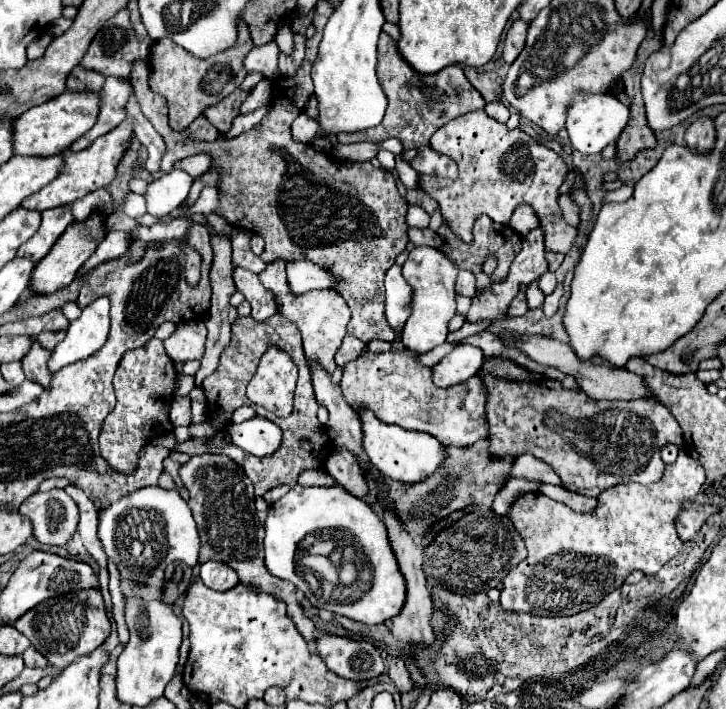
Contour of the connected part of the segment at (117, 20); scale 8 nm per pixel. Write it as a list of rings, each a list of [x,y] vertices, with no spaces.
[[[121,9],[115,17],[111,17],[109,21],[105,21],[105,27],[97,33],[97,37],[93,37],[85,57],[81,59],[81,67],[83,69],[89,69],[89,71],[95,71],[95,73],[101,73],[105,77],[119,77],[119,79],[127,79],[129,77],[129,71],[131,71],[131,63],[133,59],[137,57],[143,57],[147,59],[149,57],[149,47],[151,47],[151,39],[143,39],[143,41],[137,41],[131,25],[129,25],[129,11],[127,9]]]

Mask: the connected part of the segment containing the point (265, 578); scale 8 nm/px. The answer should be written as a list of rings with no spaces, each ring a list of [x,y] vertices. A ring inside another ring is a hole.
[[[201,455],[191,457],[189,463],[181,465],[179,475],[189,491],[189,507],[195,515],[195,523],[199,527],[201,535],[201,553],[199,563],[205,561],[221,561],[233,567],[239,573],[241,583],[253,585],[255,589],[261,589],[261,593],[271,593],[275,597],[281,597],[287,605],[289,617],[295,621],[297,629],[303,633],[303,637],[313,643],[321,633],[315,629],[315,625],[303,615],[301,605],[295,599],[295,587],[287,581],[279,581],[271,573],[267,573],[261,553],[263,553],[263,537],[265,531],[255,515],[255,497],[253,497],[253,485],[241,473],[241,467],[233,465],[227,457],[221,455]]]

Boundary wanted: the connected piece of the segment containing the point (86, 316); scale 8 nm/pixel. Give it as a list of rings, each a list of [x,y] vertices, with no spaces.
[[[99,297],[89,307],[83,309],[79,319],[71,321],[67,337],[61,343],[57,343],[47,361],[49,371],[55,373],[65,365],[89,359],[103,347],[107,335],[109,335],[109,299]]]

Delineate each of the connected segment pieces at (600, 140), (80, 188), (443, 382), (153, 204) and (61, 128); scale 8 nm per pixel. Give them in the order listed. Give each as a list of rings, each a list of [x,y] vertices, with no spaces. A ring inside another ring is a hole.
[[[577,91],[567,109],[565,129],[569,133],[571,147],[587,155],[587,153],[601,153],[601,149],[605,145],[617,141],[617,137],[621,135],[621,129],[627,125],[627,121],[629,121],[629,107],[625,107],[615,95],[611,95],[611,93],[597,95],[597,93]]]
[[[123,121],[121,125],[117,125],[117,127],[115,127],[113,131],[109,131],[107,135],[101,135],[99,139],[95,139],[95,143],[93,143],[89,149],[79,151],[79,153],[65,151],[61,173],[59,173],[51,183],[47,183],[41,191],[37,191],[37,193],[33,193],[31,197],[27,197],[27,199],[21,203],[21,207],[41,213],[41,211],[45,211],[45,209],[69,205],[69,201],[75,201],[77,197],[83,197],[85,193],[91,193],[93,189],[107,187],[109,181],[115,177],[117,163],[121,161],[123,151],[127,149],[131,135],[133,135],[133,133],[131,133],[129,121]]]
[[[459,343],[437,365],[433,365],[433,383],[437,387],[459,385],[465,379],[477,375],[484,360],[484,353],[479,347]]]
[[[173,169],[165,173],[161,179],[151,181],[145,191],[147,213],[153,217],[167,215],[167,199],[169,199],[170,213],[176,208],[176,197],[187,197],[191,185],[193,185],[193,177],[181,169]]]
[[[65,91],[55,99],[45,101],[45,105],[37,105],[25,111],[13,123],[13,155],[27,157],[51,157],[69,149],[73,141],[77,141],[83,133],[93,127],[99,109],[97,93],[73,93]]]

